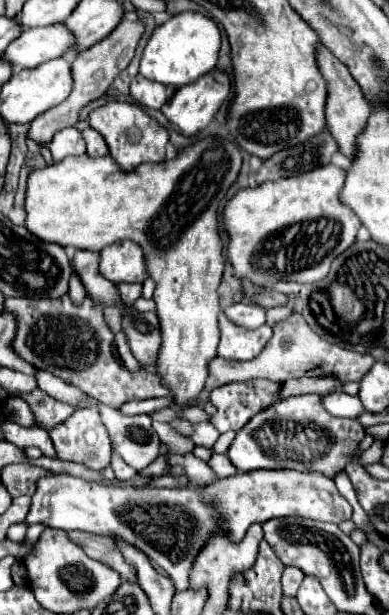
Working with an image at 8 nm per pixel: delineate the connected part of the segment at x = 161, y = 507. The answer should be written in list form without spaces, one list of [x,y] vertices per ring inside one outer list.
[[[288,469],[236,473],[226,479],[216,479],[208,487],[188,489],[120,489],[72,475],[52,475],[38,481],[38,489],[32,495],[32,507],[24,523],[42,523],[62,531],[88,531],[122,539],[124,543],[140,547],[150,561],[168,573],[180,591],[188,589],[192,563],[216,533],[224,533],[230,541],[240,543],[252,523],[264,523],[272,517],[288,515],[340,523],[350,519],[352,507],[338,493],[332,479]]]

